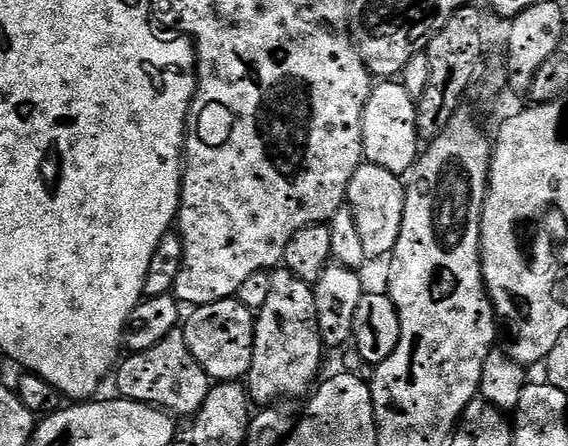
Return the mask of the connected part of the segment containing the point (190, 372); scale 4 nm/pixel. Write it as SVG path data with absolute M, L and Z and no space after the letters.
M181 329L167 333L167 337L151 345L151 349L126 354L116 368L115 379L116 375L116 394L120 398L146 403L167 411L174 417L196 415L203 401L207 401L207 393L211 386L209 374L202 369L199 361L195 361L191 349L187 349L185 332Z

